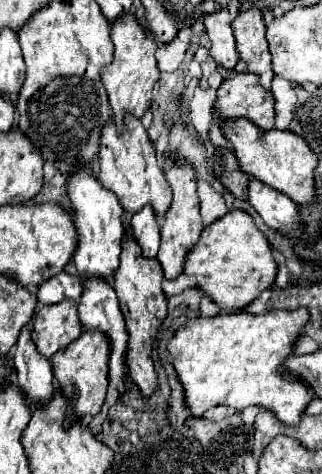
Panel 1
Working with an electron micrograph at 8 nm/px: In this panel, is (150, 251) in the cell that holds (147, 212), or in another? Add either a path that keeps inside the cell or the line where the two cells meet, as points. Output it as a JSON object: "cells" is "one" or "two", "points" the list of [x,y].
{"cells":"one","points":[[153,251]]}

